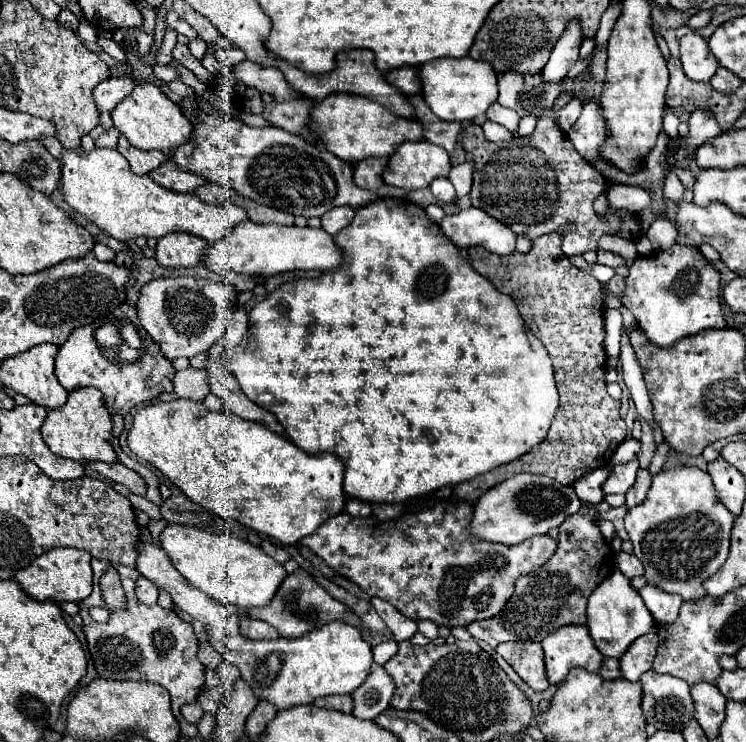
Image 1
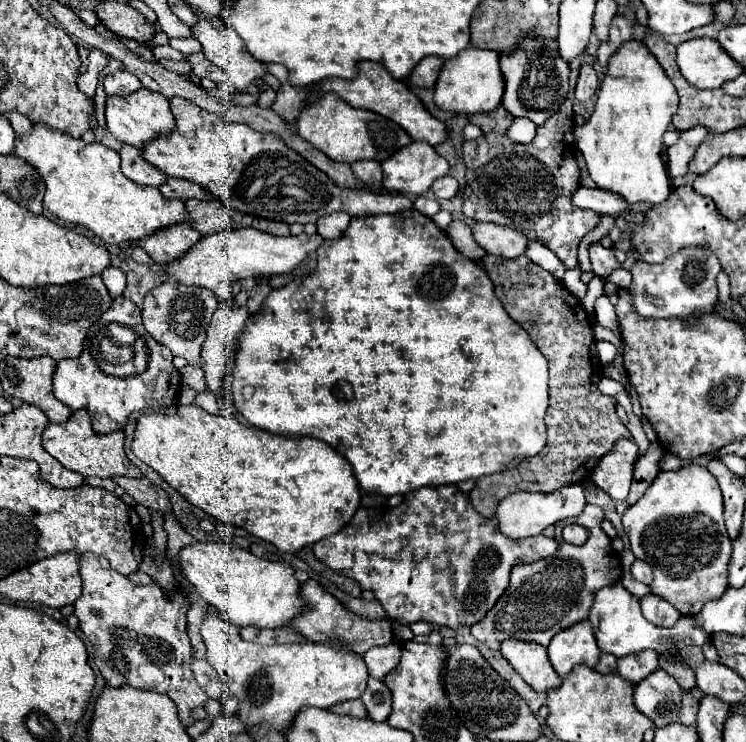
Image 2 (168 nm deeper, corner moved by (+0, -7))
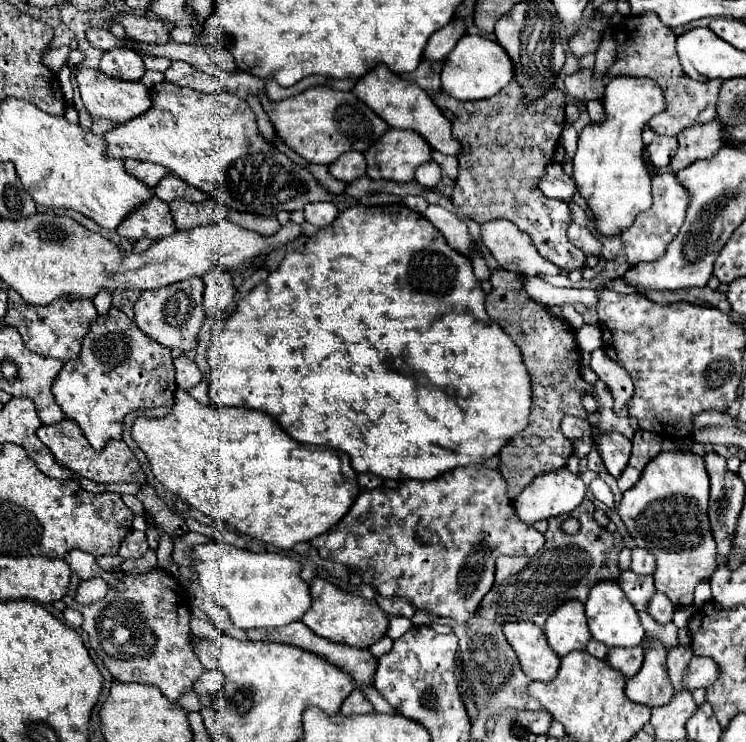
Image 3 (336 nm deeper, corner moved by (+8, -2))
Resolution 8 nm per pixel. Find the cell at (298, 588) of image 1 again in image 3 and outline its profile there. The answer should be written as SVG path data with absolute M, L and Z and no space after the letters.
M313 579L309 583L309 589L311 589L313 603L301 621L307 627L311 627L315 635L325 637L333 643L367 649L371 643L379 641L387 633L387 613L375 601L367 601L359 595L345 593L339 587L327 583L325 579Z

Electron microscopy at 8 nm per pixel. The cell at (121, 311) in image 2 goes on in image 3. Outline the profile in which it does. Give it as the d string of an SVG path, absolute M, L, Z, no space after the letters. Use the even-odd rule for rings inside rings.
M111 307L109 315L99 315L91 321L79 359L63 363L51 391L57 405L67 417L77 421L91 447L99 451L109 439L121 439L121 427L127 413L147 407L173 405L177 383L171 349L155 343L139 331L133 319L117 311L117 307ZM101 339L113 341L110 353L99 349Z

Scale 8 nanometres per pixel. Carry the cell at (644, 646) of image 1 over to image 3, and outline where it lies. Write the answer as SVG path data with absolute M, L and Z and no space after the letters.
M613 647L609 649L609 655L607 655L607 663L621 671L625 677L633 677L641 665L643 665L643 657L645 657L645 651L641 647Z

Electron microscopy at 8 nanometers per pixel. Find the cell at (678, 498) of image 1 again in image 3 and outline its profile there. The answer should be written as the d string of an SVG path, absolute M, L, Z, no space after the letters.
M659 453L645 467L641 479L635 487L623 493L619 503L619 517L625 523L635 547L643 547L651 551L657 559L657 569L653 573L657 591L665 593L675 607L693 605L693 591L701 581L711 579L717 569L717 549L715 539L711 535L711 525L707 519L709 507L709 475L703 463L703 457L693 453Z

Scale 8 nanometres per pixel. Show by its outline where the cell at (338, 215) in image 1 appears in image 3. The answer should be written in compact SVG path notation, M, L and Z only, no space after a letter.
M309 203L305 207L305 219L315 227L327 227L337 219L337 215L339 209L335 203Z

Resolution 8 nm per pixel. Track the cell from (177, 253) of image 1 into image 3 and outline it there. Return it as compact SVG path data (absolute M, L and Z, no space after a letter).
M153 197L149 203L141 205L135 213L127 215L127 219L119 225L117 233L133 241L139 241L141 237L149 237L157 241L161 237L177 233L177 227L171 219L169 205Z

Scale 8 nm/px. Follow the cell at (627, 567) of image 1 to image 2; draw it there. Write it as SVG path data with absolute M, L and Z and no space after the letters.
M635 560L635 562L633 562L631 574L633 574L635 580L639 580L639 582L643 582L643 584L651 584L651 580L653 580L653 570L651 570L651 566L649 566L647 562L643 562L643 560Z

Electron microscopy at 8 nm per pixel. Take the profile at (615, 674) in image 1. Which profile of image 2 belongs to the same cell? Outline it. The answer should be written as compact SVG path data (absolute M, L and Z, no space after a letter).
M601 654L595 670L601 674L615 674L617 672L617 658L611 654Z

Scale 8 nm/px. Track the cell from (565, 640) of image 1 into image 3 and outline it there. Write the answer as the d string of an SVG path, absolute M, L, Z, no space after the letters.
M567 601L545 623L549 647L565 657L571 651L585 651L591 635L585 619L585 607L579 601Z

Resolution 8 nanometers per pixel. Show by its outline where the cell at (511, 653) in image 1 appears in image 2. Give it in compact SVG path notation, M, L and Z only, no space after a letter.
M505 640L501 644L501 654L511 662L521 678L535 688L535 692L547 692L561 684L559 674L549 662L545 646L523 640Z

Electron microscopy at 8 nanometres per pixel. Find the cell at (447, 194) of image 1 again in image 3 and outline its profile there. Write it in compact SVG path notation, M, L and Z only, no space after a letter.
M435 161L425 163L423 167L419 167L419 169L417 169L415 179L417 179L417 183L419 183L419 185L433 189L433 187L437 187L437 185L439 185L439 181L441 181L441 169L439 169L439 165L437 165Z

